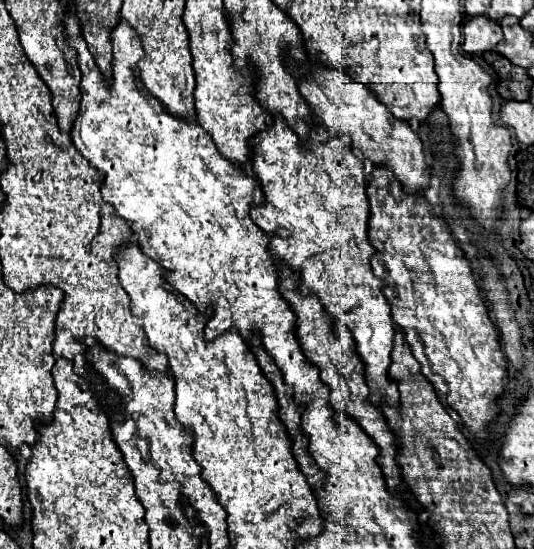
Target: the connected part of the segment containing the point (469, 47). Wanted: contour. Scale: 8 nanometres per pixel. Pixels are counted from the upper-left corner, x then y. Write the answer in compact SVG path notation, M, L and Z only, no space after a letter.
M473 16L463 26L463 50L467 54L483 54L493 50L501 38L501 26L489 20L489 16Z

